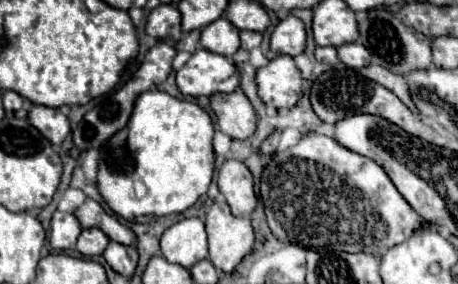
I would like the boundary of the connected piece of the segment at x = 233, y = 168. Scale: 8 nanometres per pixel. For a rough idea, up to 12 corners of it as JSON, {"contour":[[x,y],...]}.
{"contour":[[238,159],[224,161],[218,189],[234,215],[258,203],[252,173]]}

